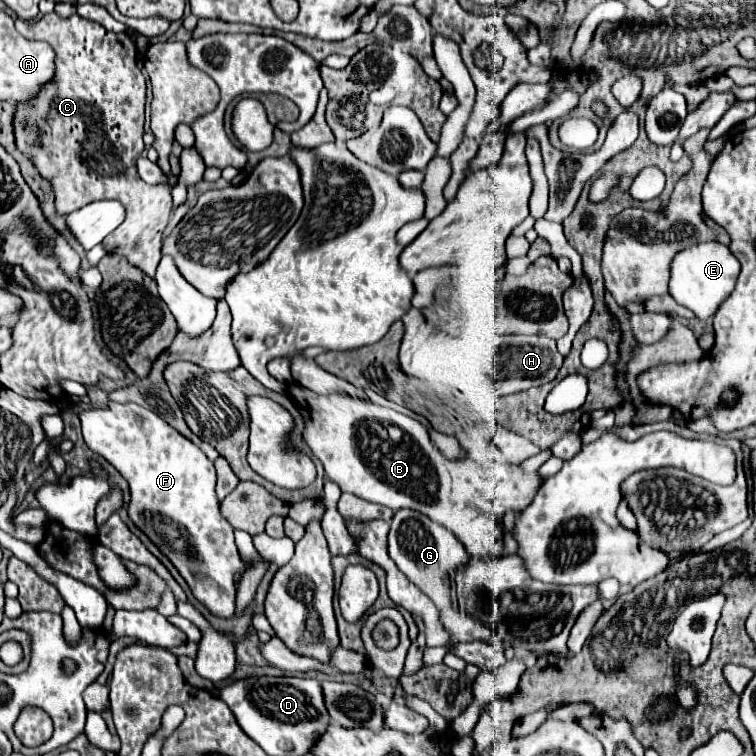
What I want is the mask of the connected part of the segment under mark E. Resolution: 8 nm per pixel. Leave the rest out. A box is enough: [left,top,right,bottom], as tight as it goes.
[668,241,740,319]

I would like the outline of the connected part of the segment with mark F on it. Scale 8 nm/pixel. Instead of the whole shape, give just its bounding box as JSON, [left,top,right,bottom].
[80,403,244,617]

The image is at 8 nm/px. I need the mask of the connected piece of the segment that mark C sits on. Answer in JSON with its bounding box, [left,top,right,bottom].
[14,11,172,275]

